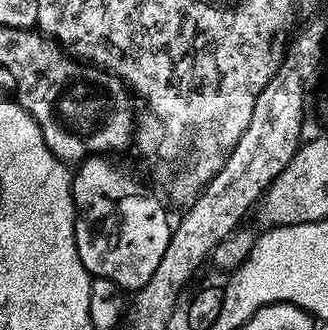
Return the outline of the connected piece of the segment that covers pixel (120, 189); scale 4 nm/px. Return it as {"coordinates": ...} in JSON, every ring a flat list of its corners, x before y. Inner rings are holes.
{"coordinates":[[107,157,85,158,72,176,72,199,76,205,76,247,89,274,114,280,121,290,140,290,154,276,154,268,162,264,162,252,170,244,174,229,168,223,164,206,144,191,140,182,123,174]]}

